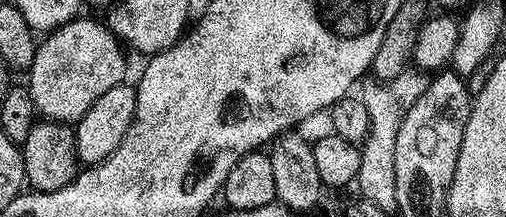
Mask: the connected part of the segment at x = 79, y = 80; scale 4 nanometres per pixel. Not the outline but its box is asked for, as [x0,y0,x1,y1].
[26,19,125,123]

